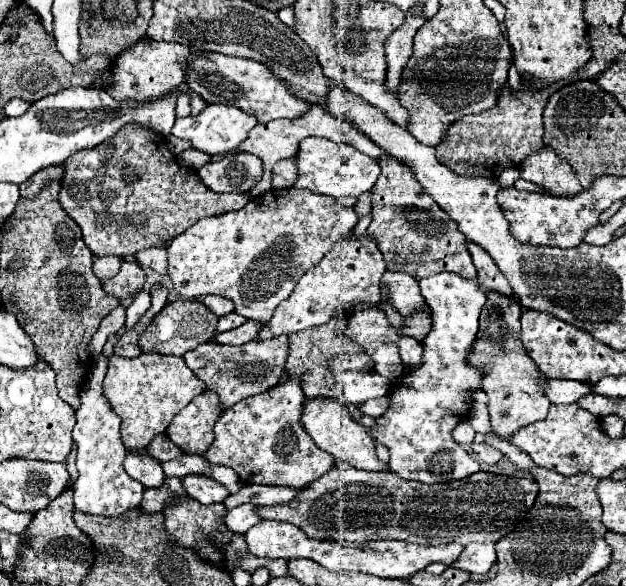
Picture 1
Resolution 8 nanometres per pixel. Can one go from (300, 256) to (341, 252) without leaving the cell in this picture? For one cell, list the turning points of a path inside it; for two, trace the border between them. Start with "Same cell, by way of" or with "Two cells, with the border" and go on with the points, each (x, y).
Two cells, with the border (290, 295), (299, 278), (309, 268), (317, 266), (325, 257), (325, 254), (339, 240), (342, 240), (343, 236), (347, 236), (349, 232), (353, 231)

